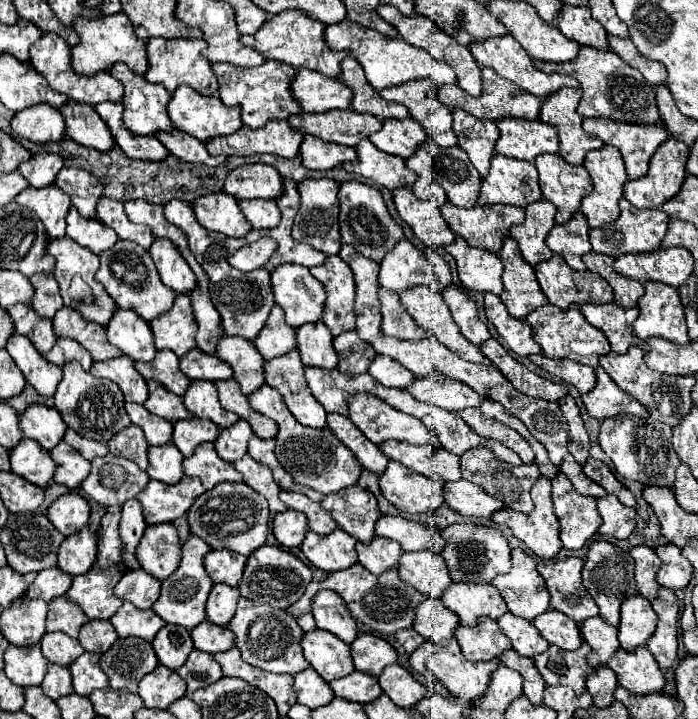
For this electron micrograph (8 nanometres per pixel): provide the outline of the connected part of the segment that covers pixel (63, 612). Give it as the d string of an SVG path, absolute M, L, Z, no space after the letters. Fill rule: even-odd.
M58 596L50 600L46 630L48 632L64 632L68 636L78 636L82 624L86 624L86 614L80 610L76 602L66 596Z

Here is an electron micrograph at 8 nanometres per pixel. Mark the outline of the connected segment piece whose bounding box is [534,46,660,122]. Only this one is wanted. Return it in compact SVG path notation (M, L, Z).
M580 46L578 56L568 62L554 64L554 62L534 60L534 66L542 72L566 74L580 82L582 98L578 104L578 114L584 118L602 116L602 118L614 118L620 122L658 122L660 120L652 86L636 68L628 66L618 54L610 50L594 50L594 48Z

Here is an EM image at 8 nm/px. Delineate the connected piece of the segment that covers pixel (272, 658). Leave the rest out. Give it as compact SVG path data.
M240 598L238 610L236 610L234 618L230 620L228 628L236 636L236 646L242 652L242 660L256 668L262 668L262 670L274 672L274 674L292 674L294 676L300 670L310 666L306 662L306 658L302 654L302 646L300 646L302 628L298 626L296 618L290 616L286 610L280 610L280 608L274 608L268 604L254 604L246 598Z

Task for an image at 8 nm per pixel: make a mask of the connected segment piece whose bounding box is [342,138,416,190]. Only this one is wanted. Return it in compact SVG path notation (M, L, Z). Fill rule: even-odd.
M368 138L356 146L356 152L358 152L356 162L342 164L348 172L370 178L378 186L384 186L388 190L394 190L398 186L412 188L416 174L412 170L408 170L404 158L398 158L398 156L392 156L392 154L386 154L386 152L374 148Z

